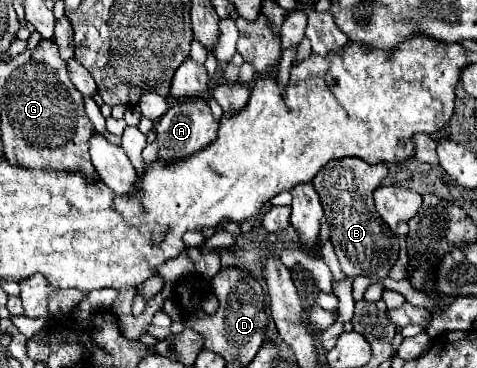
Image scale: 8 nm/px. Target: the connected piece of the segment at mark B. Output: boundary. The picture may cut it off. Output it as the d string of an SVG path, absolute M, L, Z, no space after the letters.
M342 157L330 161L312 181L322 199L324 215L330 225L330 241L348 277L356 275L386 277L390 267L398 259L398 241L394 237L394 231L388 225L384 225L380 215L376 215L372 201L372 193L386 177L386 173L388 173L386 163L372 165L358 157Z

